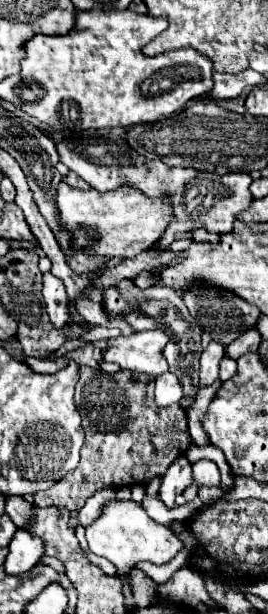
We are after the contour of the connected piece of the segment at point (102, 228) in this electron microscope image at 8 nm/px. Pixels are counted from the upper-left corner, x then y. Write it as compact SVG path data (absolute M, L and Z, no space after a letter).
M66 182L58 184L58 210L60 210L60 226L72 228L74 232L82 226L96 228L100 232L98 240L88 240L84 234L76 234L74 248L82 248L90 254L98 256L122 256L122 258L134 258L144 250L150 250L166 232L168 224L174 222L174 210L172 200L168 196L162 198L148 198L134 186L120 186L112 192L98 192L94 188L90 190L78 190L68 186Z

